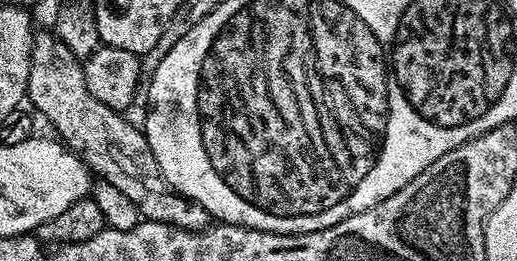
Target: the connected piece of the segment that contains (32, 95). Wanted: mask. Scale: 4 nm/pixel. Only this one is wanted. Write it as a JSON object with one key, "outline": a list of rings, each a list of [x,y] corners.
{"outline":[[[39,31],[34,37],[32,54],[30,55],[30,73],[26,94],[29,103],[34,103],[33,111],[39,117],[50,112],[49,104],[54,104],[62,95],[71,96],[74,100],[84,100],[78,108],[82,116],[86,116],[86,132],[79,136],[65,137],[64,143],[72,152],[77,152],[82,163],[90,169],[95,177],[103,176],[109,187],[120,190],[130,198],[142,220],[164,222],[168,226],[183,228],[185,232],[202,232],[211,227],[212,217],[200,202],[187,200],[185,196],[175,192],[164,178],[160,166],[156,162],[156,154],[152,154],[152,146],[148,146],[148,138],[141,127],[138,128],[130,120],[125,120],[123,113],[112,106],[104,106],[104,102],[96,102],[89,96],[86,69],[83,61],[53,31]]]}

